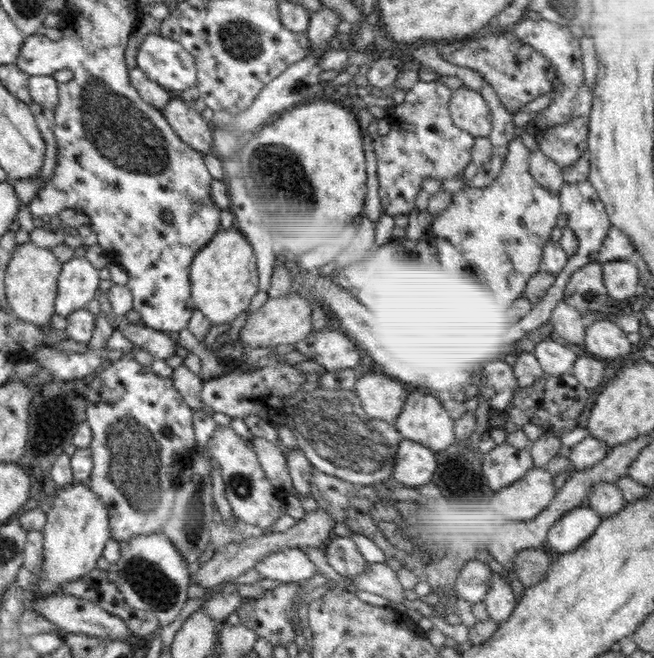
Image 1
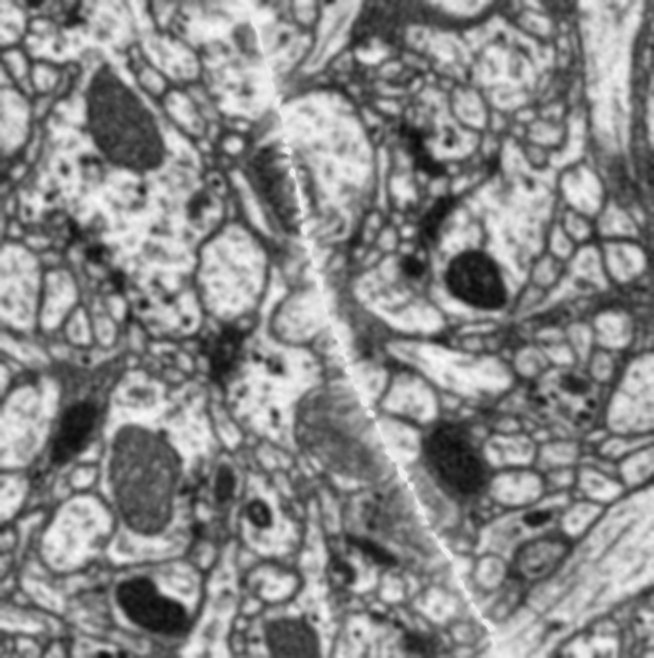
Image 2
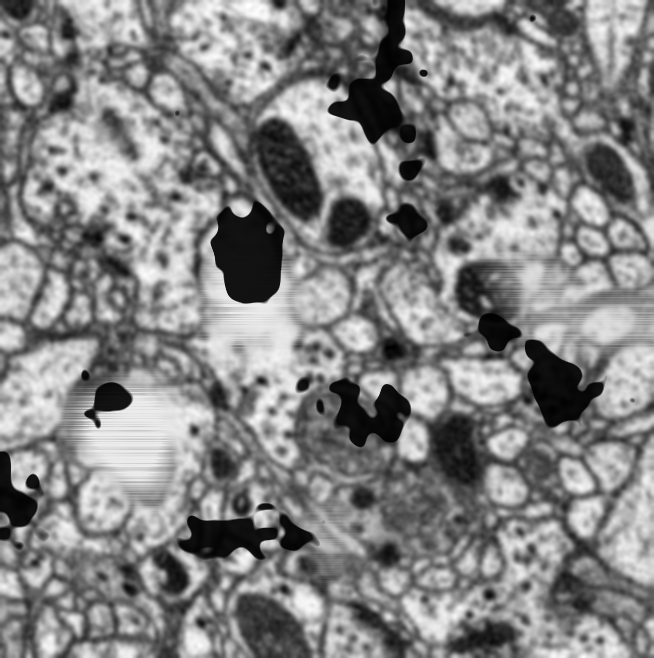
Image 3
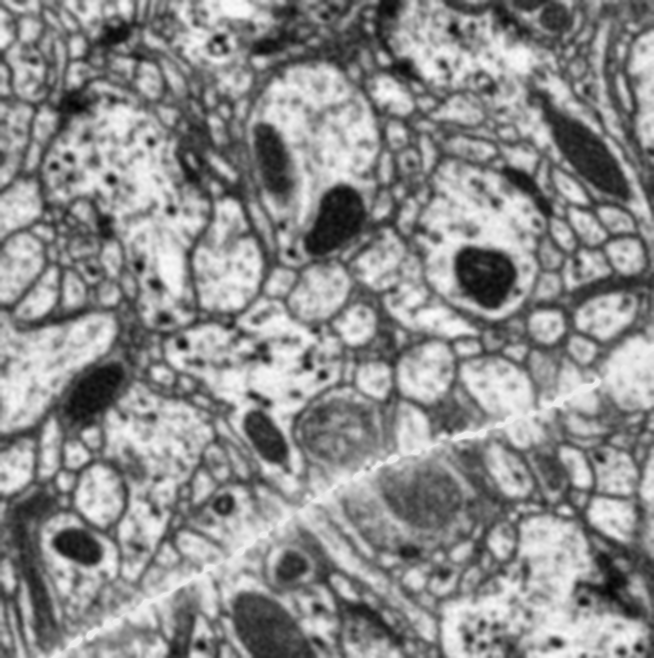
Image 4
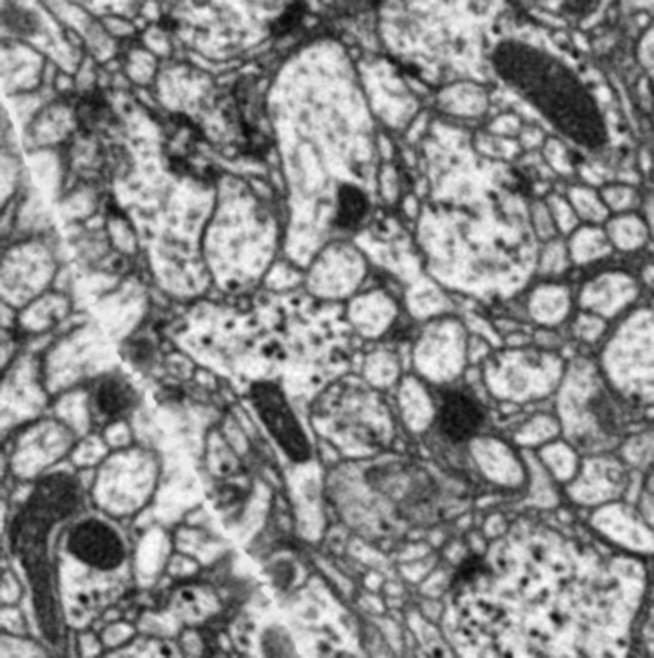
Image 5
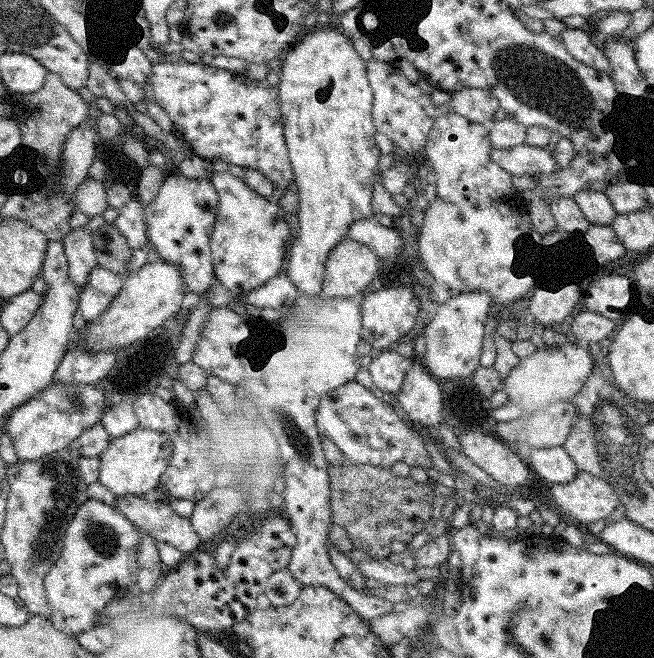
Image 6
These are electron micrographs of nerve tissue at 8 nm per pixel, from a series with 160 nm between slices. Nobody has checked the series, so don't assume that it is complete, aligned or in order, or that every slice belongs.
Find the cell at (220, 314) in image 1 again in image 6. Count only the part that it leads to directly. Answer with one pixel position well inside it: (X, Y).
(251, 235)

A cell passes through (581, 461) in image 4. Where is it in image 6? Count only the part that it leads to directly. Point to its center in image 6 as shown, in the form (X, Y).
(554, 465)

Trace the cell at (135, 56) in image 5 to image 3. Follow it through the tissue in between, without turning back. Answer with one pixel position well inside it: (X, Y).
(163, 89)

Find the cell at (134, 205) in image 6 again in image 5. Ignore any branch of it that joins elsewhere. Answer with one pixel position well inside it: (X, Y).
(124, 239)

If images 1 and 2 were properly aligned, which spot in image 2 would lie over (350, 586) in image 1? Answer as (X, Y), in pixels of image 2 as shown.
(357, 605)

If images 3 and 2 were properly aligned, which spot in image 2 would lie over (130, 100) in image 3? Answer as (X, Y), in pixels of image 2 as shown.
(140, 100)

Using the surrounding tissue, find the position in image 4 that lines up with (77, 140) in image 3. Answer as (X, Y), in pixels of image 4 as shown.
(81, 135)

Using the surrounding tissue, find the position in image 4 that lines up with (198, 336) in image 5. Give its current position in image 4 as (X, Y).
(190, 352)

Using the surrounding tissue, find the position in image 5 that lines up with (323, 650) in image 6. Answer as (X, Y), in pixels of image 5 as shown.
(316, 643)

